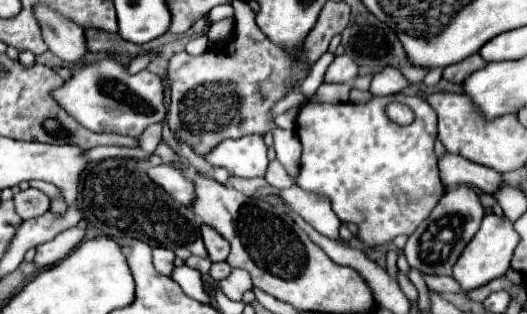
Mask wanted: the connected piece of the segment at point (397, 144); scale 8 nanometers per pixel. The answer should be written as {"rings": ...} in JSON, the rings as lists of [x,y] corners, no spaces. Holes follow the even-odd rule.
{"rings":[[[393,94],[383,98],[371,98],[365,104],[303,104],[297,116],[297,134],[303,144],[299,188],[327,196],[331,200],[333,212],[343,222],[353,222],[359,232],[357,238],[369,248],[387,246],[395,236],[409,236],[413,230],[431,214],[441,196],[445,194],[445,184],[439,178],[437,156],[433,152],[437,136],[437,114],[427,100],[419,96]],[[391,102],[401,102],[415,108],[415,120],[409,126],[399,126],[389,120],[385,108]]]}

